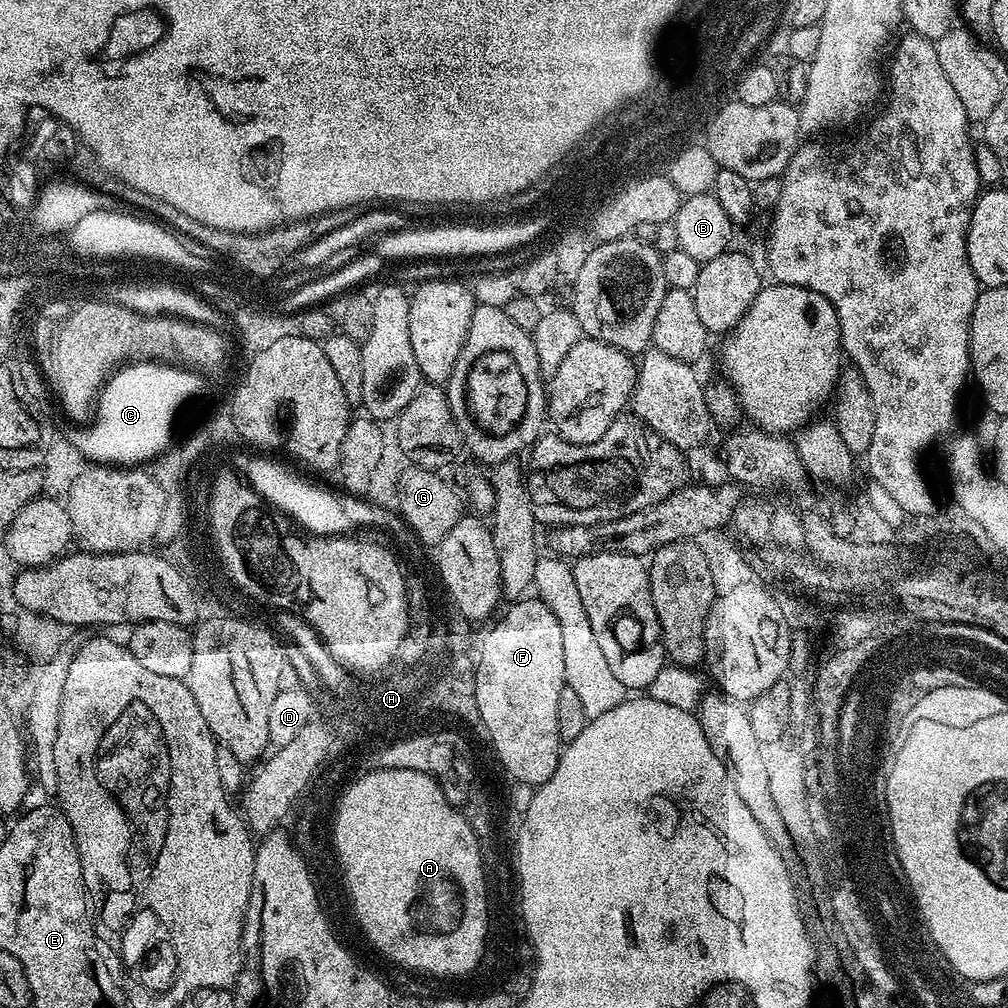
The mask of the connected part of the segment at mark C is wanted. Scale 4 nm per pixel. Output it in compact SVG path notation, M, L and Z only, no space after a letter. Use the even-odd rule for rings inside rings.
M137 361L132 362L127 365L123 365L120 369L117 369L116 372L112 374L112 376L109 377L107 383L104 385L104 387L101 389L100 397L97 400L97 405L94 409L94 417L92 420L92 423L89 423L87 426L88 428L76 426L73 428L76 428L72 431L67 431L67 437L69 442L71 442L72 446L76 448L78 455L80 455L82 458L86 457L88 458L91 463L105 463L109 466L131 466L131 465L137 465L141 463L148 462L149 460L153 460L155 456L159 456L164 450L166 450L172 442L171 436L172 436L172 428L174 426L174 420L176 418L176 414L178 410L190 399L194 398L198 395L200 395L206 388L206 382L201 377L203 376L199 371L196 370L189 370L189 369L183 369L179 366L175 365L167 365L163 362L157 362L157 361Z

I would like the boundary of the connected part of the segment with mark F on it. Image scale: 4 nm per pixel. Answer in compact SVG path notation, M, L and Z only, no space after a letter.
M521 598L511 605L512 608L504 617L500 624L496 624L488 633L483 633L484 645L482 646L482 656L484 661L478 666L477 680L477 704L478 714L481 715L482 722L486 722L486 730L492 731L494 737L494 746L500 748L502 762L499 767L509 772L516 779L517 785L521 784L545 784L554 774L554 770L560 761L562 751L562 741L558 734L558 694L562 694L565 688L564 667L562 666L562 626L558 626L558 618L544 605L538 598Z

